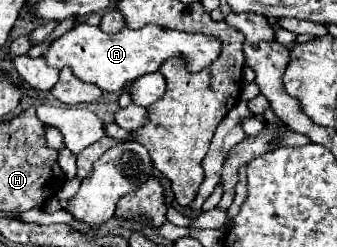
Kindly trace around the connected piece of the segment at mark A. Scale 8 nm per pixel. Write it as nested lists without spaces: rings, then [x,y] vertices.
[[[76,24],[72,30],[56,38],[48,52],[42,56],[48,66],[52,68],[72,68],[76,76],[80,76],[84,82],[96,84],[102,90],[118,92],[128,80],[136,80],[144,74],[156,72],[164,60],[170,56],[184,56],[188,70],[198,72],[210,62],[214,62],[220,54],[220,42],[212,36],[202,34],[186,34],[186,32],[174,32],[164,30],[158,26],[144,26],[140,30],[124,28],[118,34],[106,34],[100,30],[100,26],[92,24]]]

